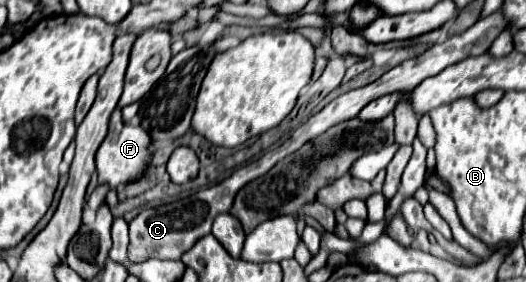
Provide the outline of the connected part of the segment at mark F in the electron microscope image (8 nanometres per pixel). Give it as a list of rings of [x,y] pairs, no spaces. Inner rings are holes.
[[[116,109],[112,113],[110,119],[110,131],[106,135],[106,139],[102,141],[98,153],[96,153],[96,173],[98,173],[98,183],[110,185],[110,191],[116,191],[120,185],[126,185],[130,181],[140,179],[146,169],[148,169],[148,161],[150,161],[150,145],[152,139],[150,135],[142,129],[142,127],[132,127],[130,123],[122,121],[120,109]]]

